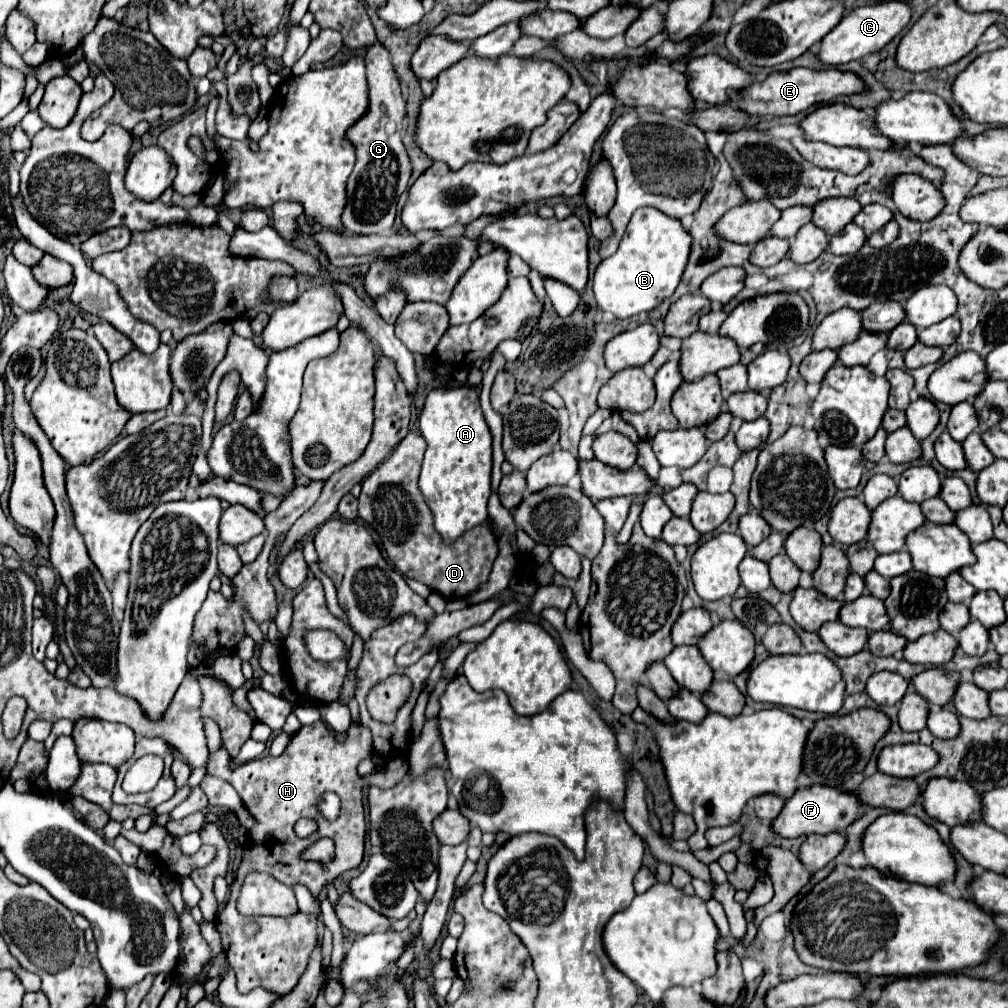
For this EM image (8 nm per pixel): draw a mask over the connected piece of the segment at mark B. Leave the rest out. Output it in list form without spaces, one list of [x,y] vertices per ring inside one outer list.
[[[654,207],[634,211],[618,251],[602,259],[594,273],[594,297],[602,311],[614,313],[618,319],[628,319],[642,311],[652,311],[664,297],[670,297],[682,277],[688,261],[690,237],[678,219],[660,213]]]

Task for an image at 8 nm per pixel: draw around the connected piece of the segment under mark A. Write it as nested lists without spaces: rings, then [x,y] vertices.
[[[454,387],[454,389],[432,389],[432,393],[426,397],[424,411],[420,415],[420,431],[422,437],[428,443],[428,449],[424,453],[422,473],[418,479],[420,493],[424,501],[428,501],[428,507],[434,515],[434,529],[440,533],[444,543],[454,543],[462,533],[468,529],[484,523],[488,519],[486,505],[490,497],[490,471],[492,471],[492,435],[484,421],[478,393],[468,387]]]

